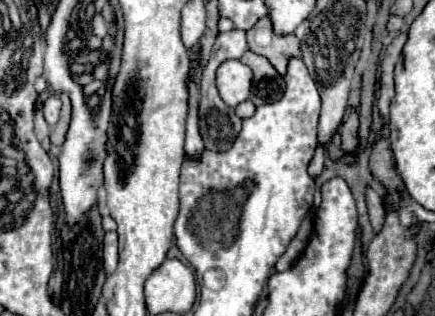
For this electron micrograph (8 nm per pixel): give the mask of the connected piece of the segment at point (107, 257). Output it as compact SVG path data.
M106 233L104 237L104 271L110 275L118 263L118 235Z

